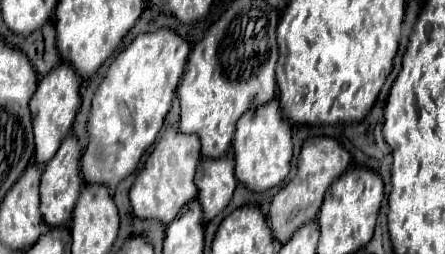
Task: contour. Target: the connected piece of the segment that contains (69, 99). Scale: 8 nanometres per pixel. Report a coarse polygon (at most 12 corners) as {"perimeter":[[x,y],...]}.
{"perimeter":[[61,63],[31,99],[35,161],[51,161],[81,105],[81,77]]}

